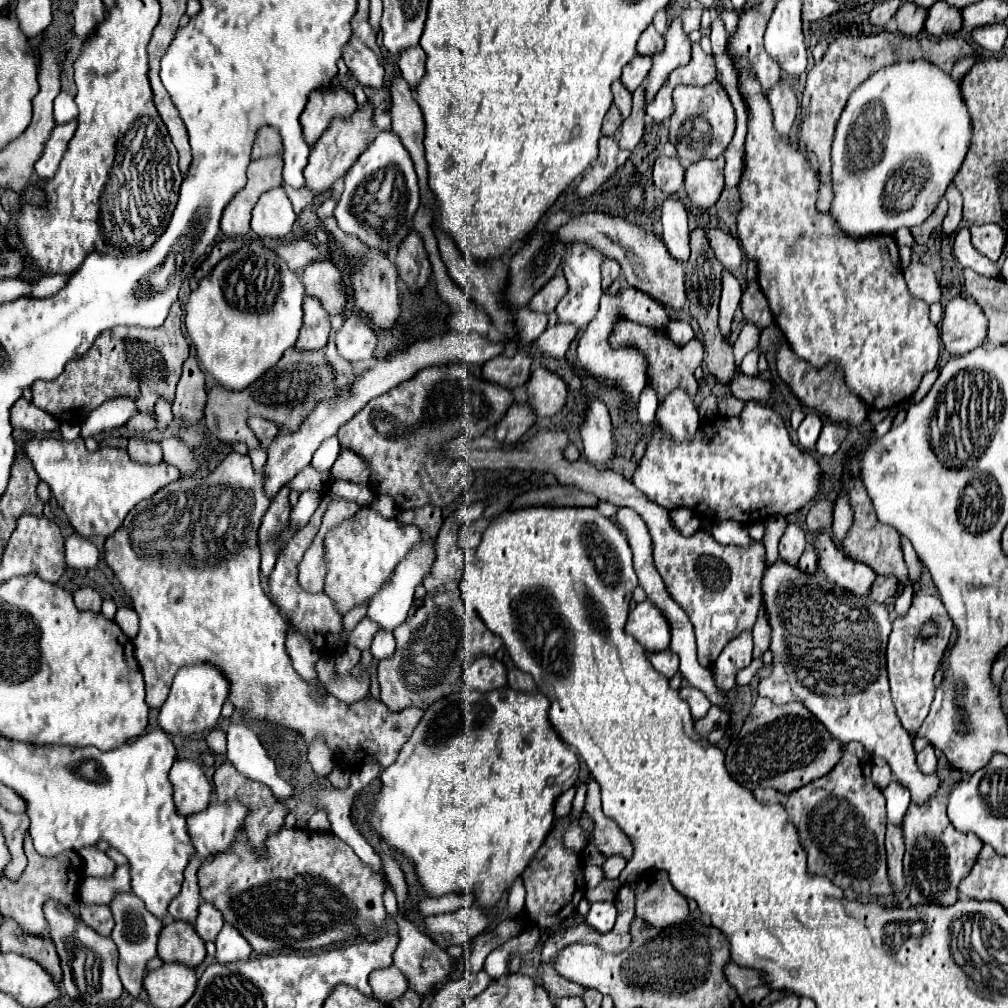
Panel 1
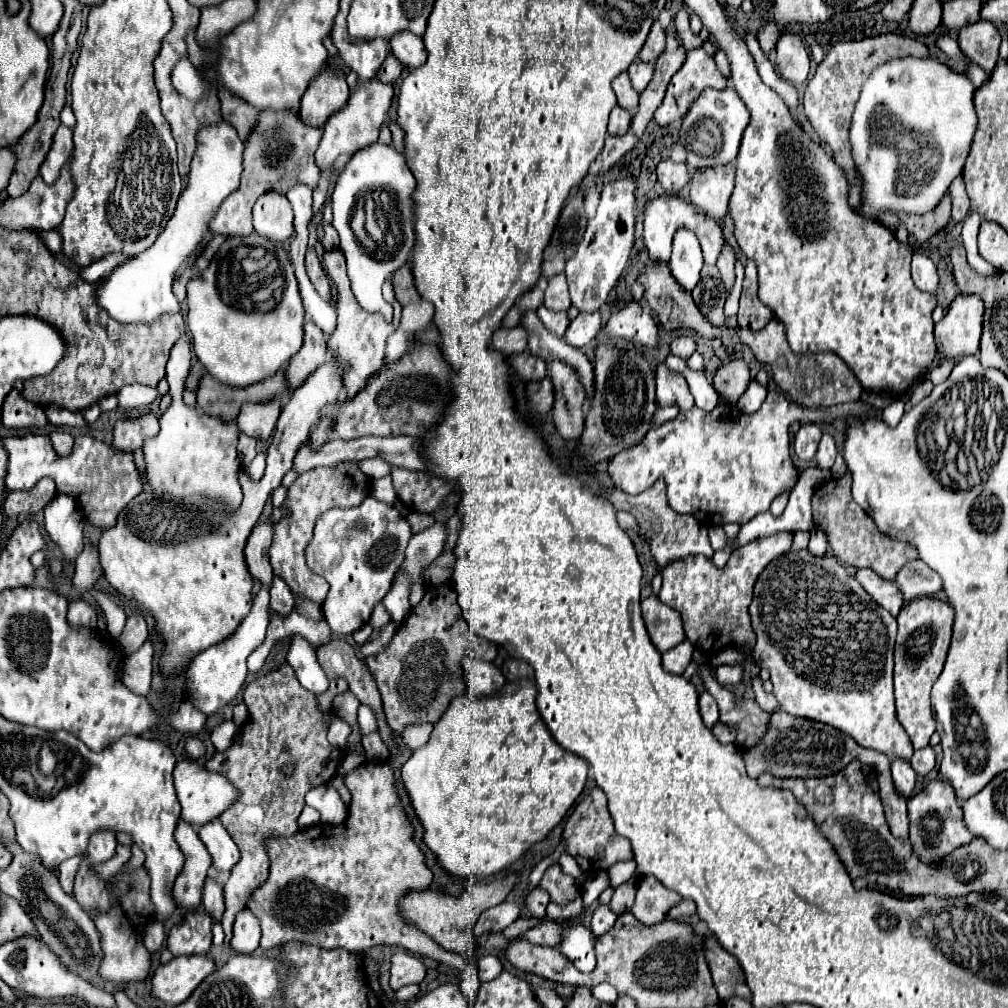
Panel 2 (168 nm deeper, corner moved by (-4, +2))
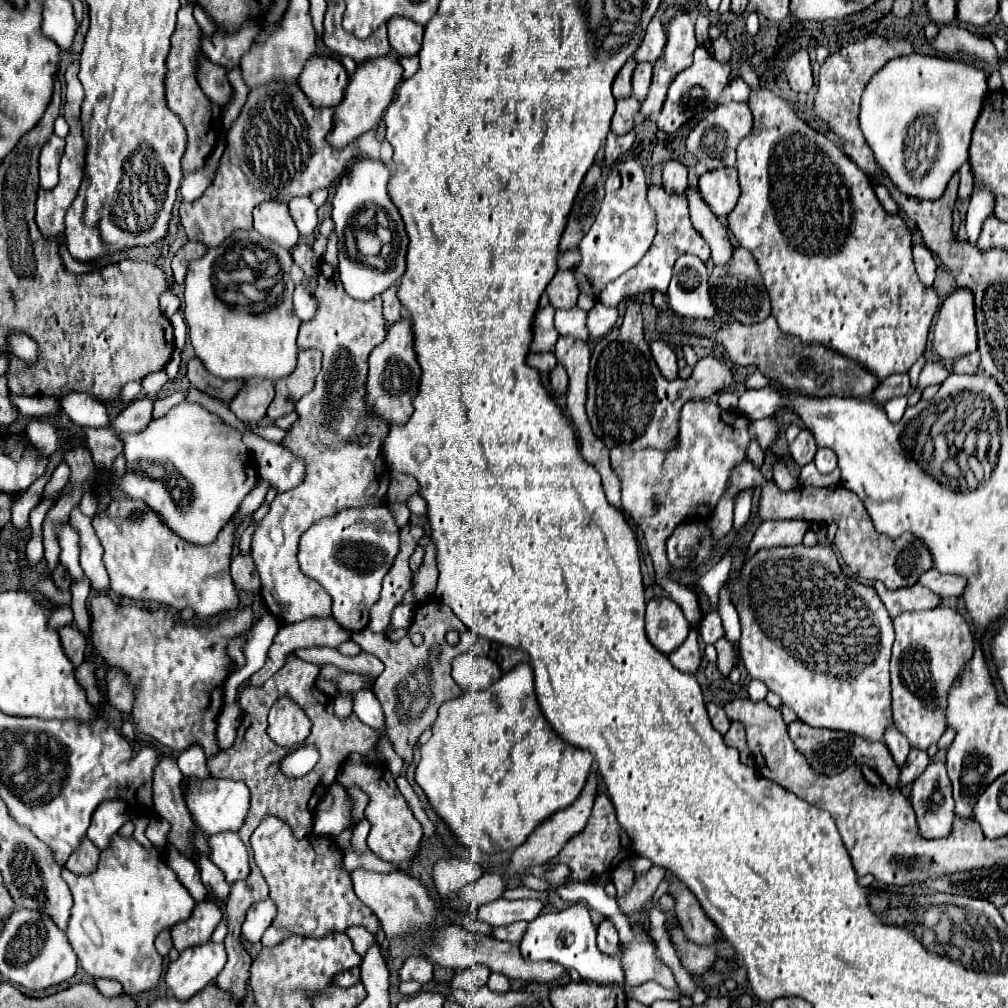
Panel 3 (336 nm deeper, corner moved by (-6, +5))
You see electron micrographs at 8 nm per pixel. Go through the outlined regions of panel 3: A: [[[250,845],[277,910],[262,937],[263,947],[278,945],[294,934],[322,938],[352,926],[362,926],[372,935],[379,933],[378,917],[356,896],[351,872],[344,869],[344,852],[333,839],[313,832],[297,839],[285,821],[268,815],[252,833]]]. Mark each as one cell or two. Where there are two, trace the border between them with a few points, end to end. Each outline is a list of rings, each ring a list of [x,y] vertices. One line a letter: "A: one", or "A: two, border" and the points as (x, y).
A: one

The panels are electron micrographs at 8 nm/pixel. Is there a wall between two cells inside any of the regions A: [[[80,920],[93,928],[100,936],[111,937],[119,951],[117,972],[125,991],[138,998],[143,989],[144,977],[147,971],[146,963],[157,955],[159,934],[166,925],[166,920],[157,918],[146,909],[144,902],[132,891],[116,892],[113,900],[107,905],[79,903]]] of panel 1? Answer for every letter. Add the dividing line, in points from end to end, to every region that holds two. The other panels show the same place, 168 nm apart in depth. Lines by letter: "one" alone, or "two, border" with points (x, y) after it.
A: two, border (109, 904), (109, 910), (114, 922), (110, 932), (111, 936)

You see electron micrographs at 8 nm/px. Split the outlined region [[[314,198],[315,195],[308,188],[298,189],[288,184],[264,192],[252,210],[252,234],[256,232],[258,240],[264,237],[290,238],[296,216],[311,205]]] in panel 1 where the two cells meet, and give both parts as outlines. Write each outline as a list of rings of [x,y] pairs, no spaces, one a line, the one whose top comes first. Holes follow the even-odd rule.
[[[284,184],[284,191],[286,191],[286,194],[288,196],[288,199],[290,202],[292,202],[292,206],[294,208],[295,214],[300,214],[300,211],[307,207],[308,205],[311,205],[313,202],[313,199],[315,198],[315,195],[313,195],[313,192],[308,190],[308,188],[293,188],[289,186],[288,184]]]
[[[283,187],[271,188],[261,194],[252,210],[251,231],[258,234],[258,240],[264,237],[273,239],[290,238],[297,214]]]

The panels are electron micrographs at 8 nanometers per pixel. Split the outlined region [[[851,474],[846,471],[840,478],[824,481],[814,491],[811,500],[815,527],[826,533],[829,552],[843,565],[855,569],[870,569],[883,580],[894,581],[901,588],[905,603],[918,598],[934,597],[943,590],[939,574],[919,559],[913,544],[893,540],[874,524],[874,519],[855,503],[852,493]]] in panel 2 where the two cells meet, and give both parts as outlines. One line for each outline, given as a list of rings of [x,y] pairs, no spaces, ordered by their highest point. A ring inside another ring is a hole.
[[[846,471],[840,478],[824,481],[814,491],[811,500],[815,527],[826,533],[829,552],[843,565],[855,569],[870,569],[883,580],[893,581],[905,564],[919,559],[913,544],[893,540],[874,524],[874,519],[855,503],[852,493],[851,474]]]
[[[922,559],[905,564],[893,581],[901,588],[905,603],[918,598],[934,597],[936,592],[943,590],[939,574],[924,564]]]

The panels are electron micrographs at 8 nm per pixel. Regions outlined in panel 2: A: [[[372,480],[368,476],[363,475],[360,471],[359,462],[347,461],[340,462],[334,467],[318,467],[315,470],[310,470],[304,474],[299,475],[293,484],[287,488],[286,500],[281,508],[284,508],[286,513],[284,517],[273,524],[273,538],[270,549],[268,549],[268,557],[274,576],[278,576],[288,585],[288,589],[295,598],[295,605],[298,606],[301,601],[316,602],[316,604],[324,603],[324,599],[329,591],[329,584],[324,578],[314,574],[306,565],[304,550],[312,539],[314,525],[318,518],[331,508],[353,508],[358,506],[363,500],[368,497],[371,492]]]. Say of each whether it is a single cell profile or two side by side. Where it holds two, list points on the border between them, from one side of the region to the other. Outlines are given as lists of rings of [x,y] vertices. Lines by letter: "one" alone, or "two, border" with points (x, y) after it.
A: one

